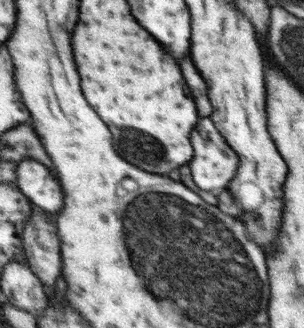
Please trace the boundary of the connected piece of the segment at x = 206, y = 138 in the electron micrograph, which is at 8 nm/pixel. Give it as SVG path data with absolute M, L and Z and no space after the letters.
M204 117L203 121L199 121L199 129L195 129L195 161L191 161L189 167L191 167L193 181L201 189L216 193L221 189L226 190L225 187L230 185L240 161L229 145L211 117Z

